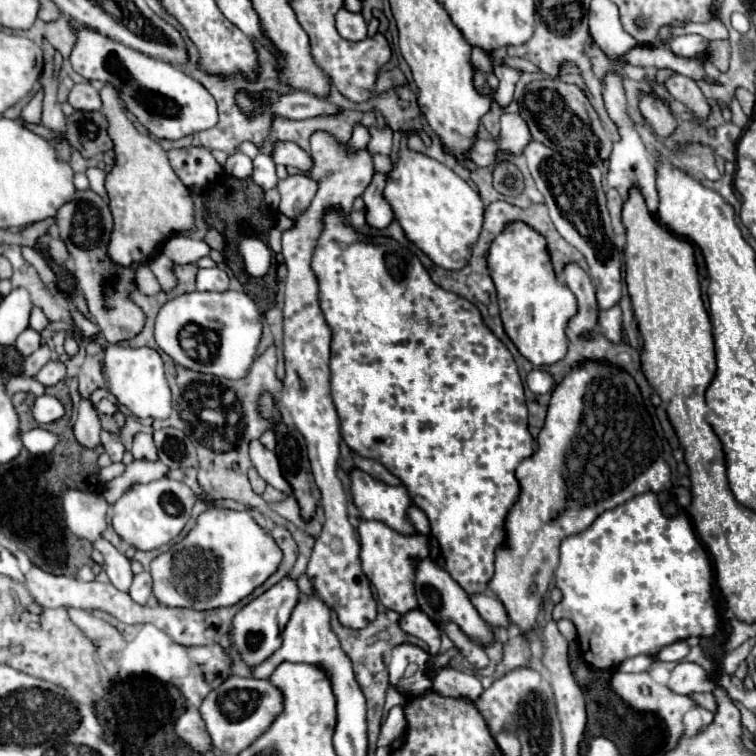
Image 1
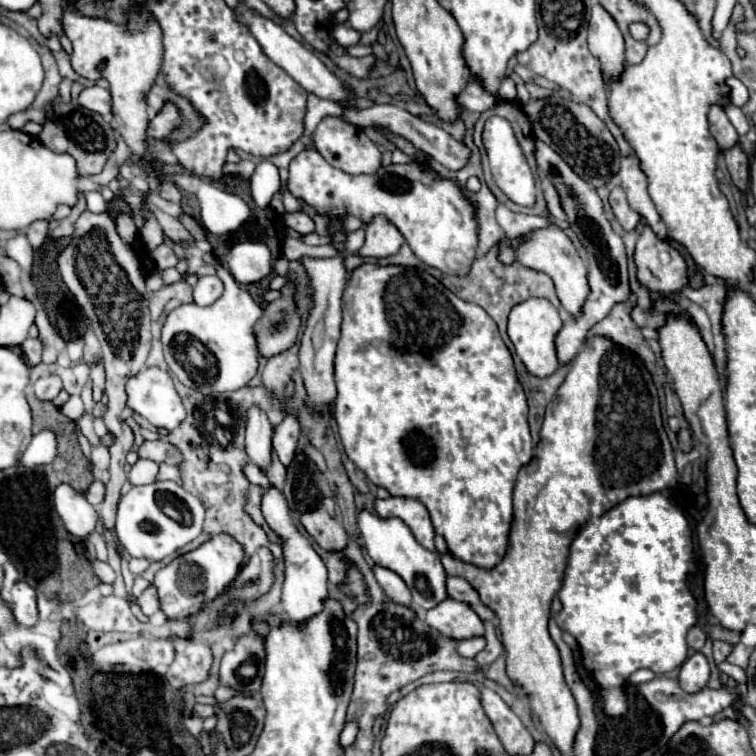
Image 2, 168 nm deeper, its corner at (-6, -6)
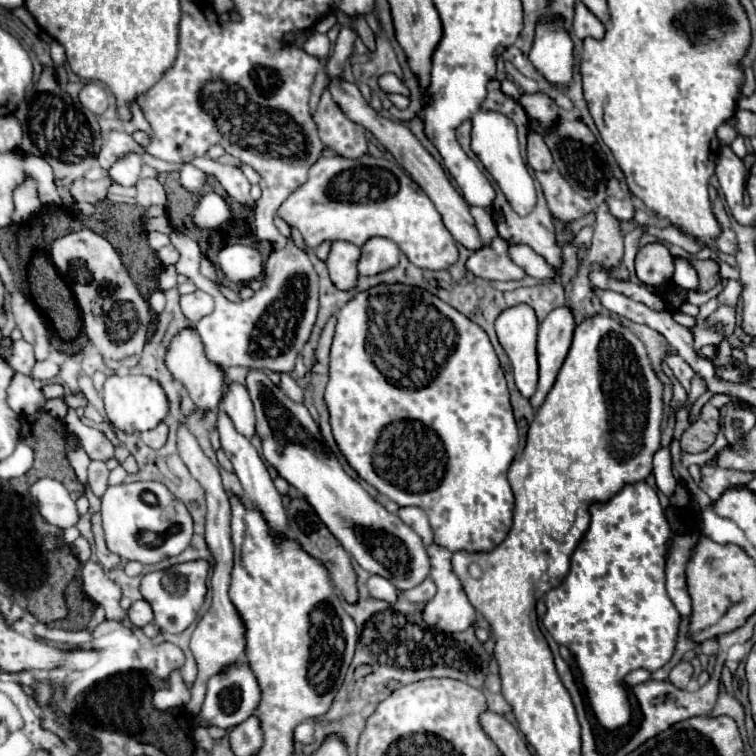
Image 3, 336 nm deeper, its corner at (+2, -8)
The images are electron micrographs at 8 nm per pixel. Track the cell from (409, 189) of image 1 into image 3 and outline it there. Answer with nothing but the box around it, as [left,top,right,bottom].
[278,157,458,271]

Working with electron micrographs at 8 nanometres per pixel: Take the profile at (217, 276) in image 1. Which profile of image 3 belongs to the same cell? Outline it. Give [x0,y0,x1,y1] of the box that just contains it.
[180,291,214,323]

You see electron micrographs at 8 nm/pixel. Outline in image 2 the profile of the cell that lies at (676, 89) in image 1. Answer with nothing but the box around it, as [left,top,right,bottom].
[708,105,738,151]

